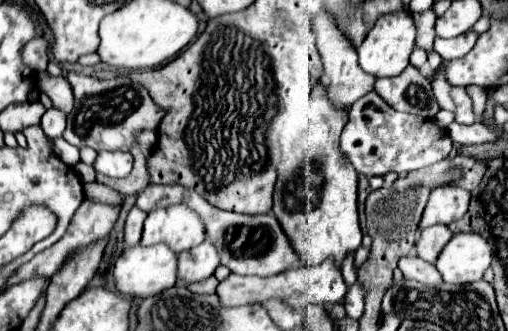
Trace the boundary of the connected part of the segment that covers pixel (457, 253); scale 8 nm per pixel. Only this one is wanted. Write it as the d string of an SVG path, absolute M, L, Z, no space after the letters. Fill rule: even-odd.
M460 232L444 246L436 268L448 284L478 282L492 264L492 248L478 232Z

